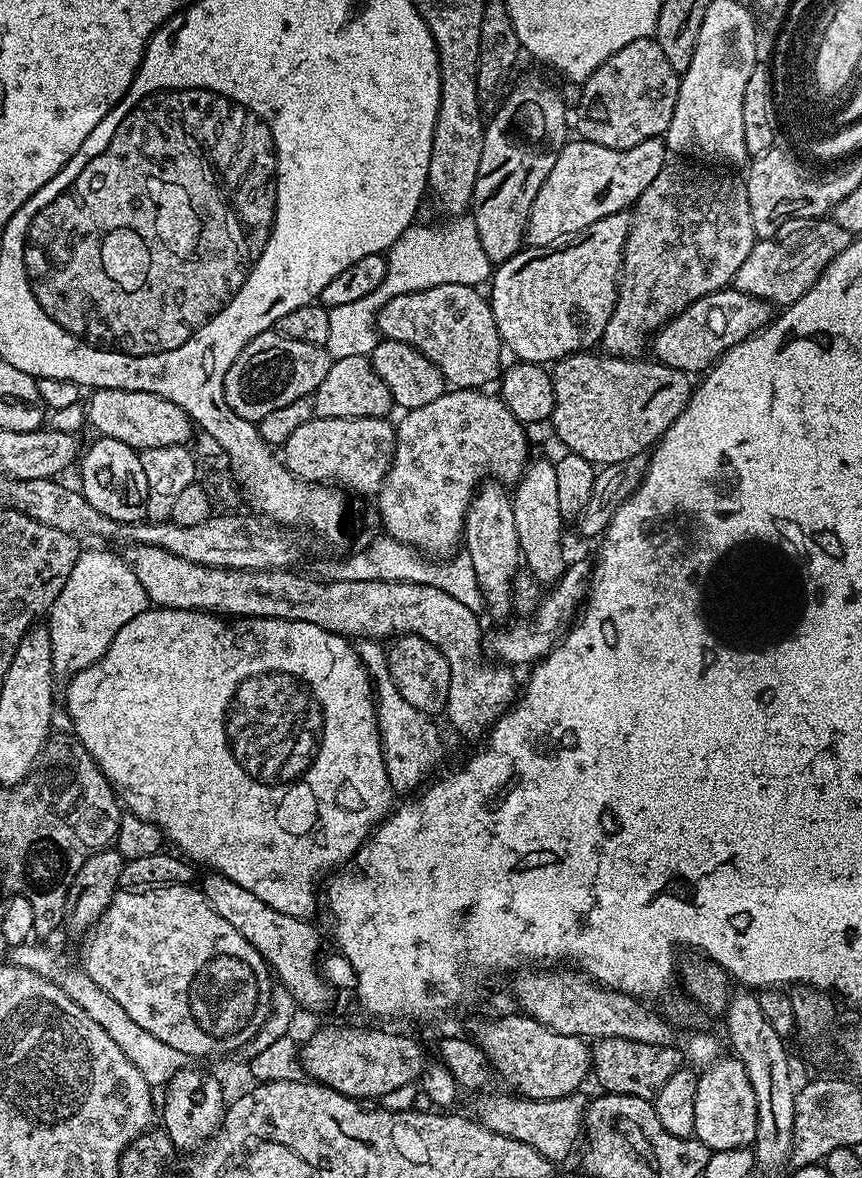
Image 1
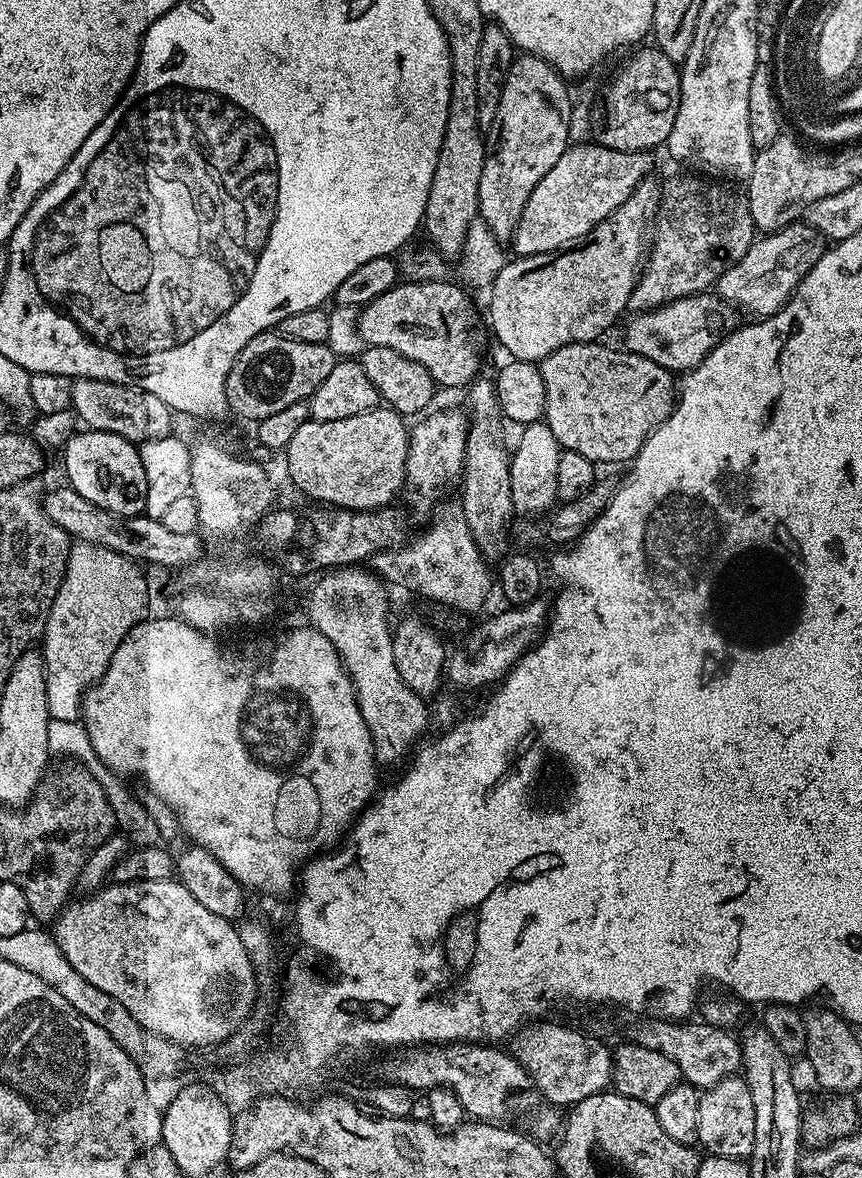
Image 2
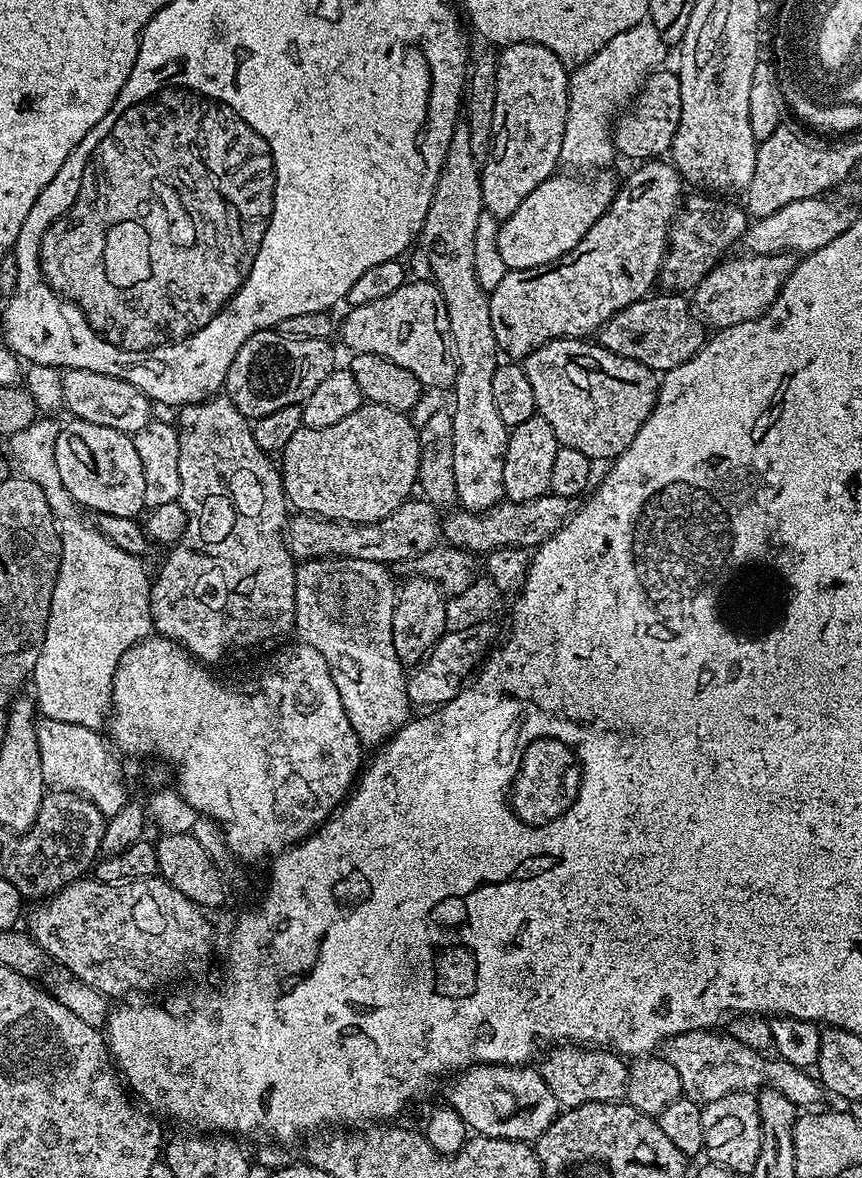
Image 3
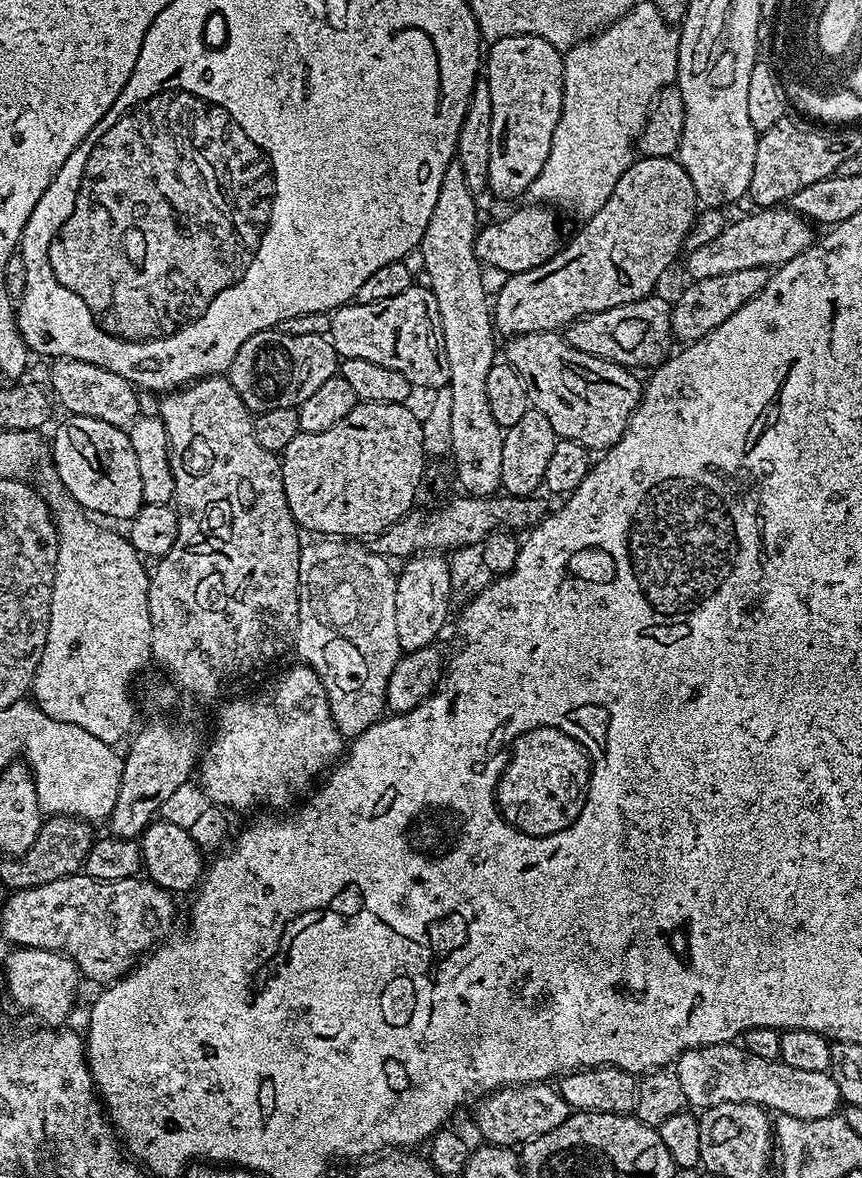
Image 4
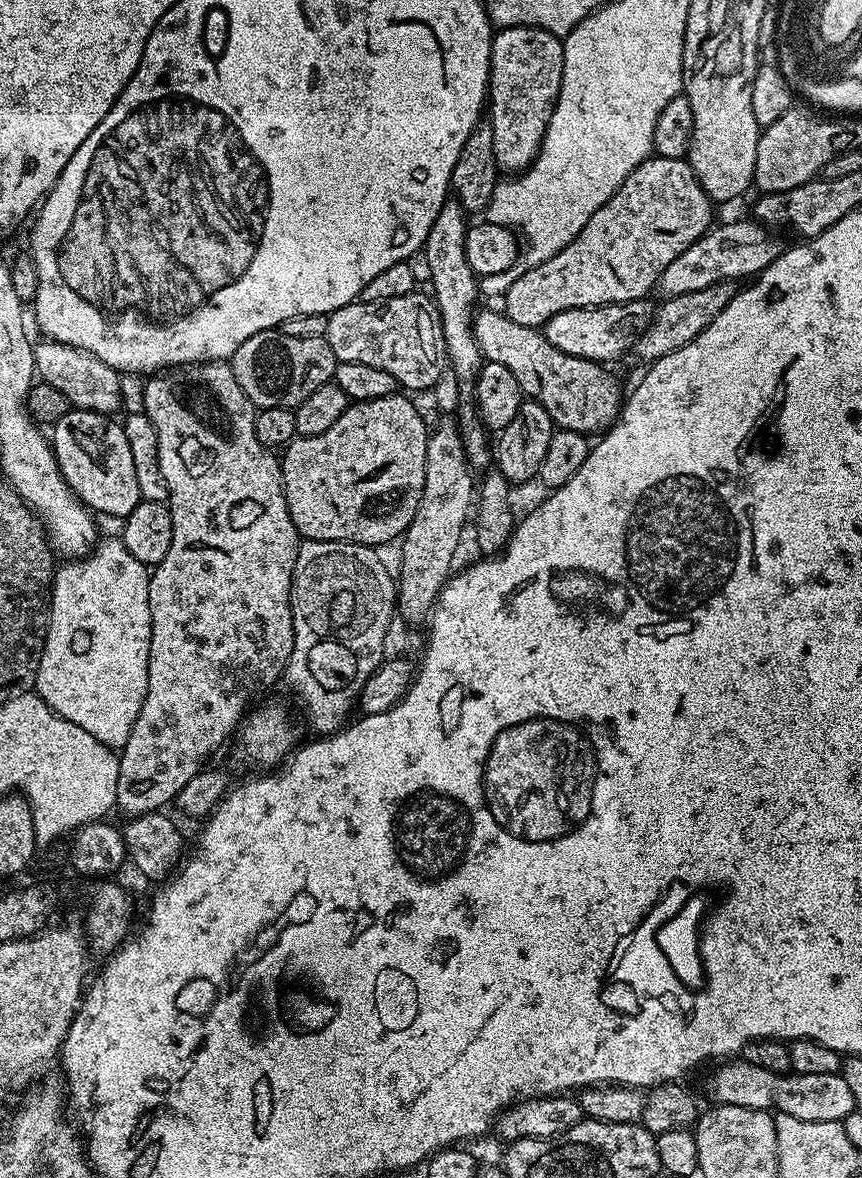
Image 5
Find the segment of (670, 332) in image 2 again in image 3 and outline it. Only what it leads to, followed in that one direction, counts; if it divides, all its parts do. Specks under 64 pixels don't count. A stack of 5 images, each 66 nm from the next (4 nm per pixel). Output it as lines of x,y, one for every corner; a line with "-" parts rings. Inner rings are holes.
649,294
644,299
618,310
600,327
598,343
622,358
634,358
642,366
657,374
669,372
674,366
686,362
706,339
706,328
694,315
689,301
680,294

